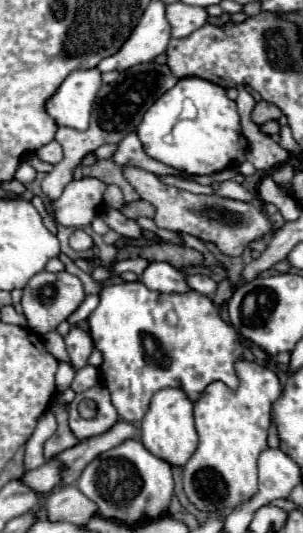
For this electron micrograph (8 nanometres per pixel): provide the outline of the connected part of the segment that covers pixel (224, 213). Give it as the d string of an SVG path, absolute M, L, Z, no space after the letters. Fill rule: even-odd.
M125 166L123 172L125 172L125 178L129 180L129 184L133 186L133 190L143 200L149 200L155 206L157 214L153 220L155 220L157 228L191 234L199 240L211 242L225 256L241 256L245 252L245 248L249 248L251 242L255 242L263 236L271 236L275 230L273 222L263 212L263 208L259 208L251 202L239 202L233 198L223 198L219 194L209 194L209 196L191 194L191 192L179 190L173 186L165 186L163 182L157 180L155 174L135 168L135 166Z

